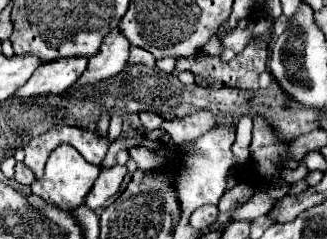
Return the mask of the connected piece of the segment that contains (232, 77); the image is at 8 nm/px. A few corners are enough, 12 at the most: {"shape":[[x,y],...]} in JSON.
{"shape":[[252,40],[230,62],[182,58],[206,88],[258,88],[268,48]]}

